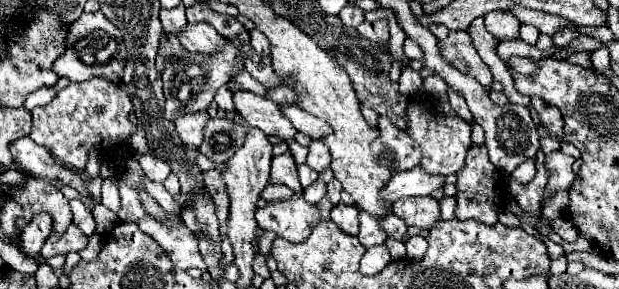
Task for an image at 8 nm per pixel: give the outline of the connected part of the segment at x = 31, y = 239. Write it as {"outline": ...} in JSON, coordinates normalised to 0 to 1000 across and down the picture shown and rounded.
{"outline":[[[63,734],[60,747],[53,747],[53,761],[37,789],[37,810],[34,810],[34,844],[37,844],[37,872],[44,886],[53,886],[60,893],[63,872],[66,872],[66,851],[69,837],[76,830],[76,817],[82,810],[82,740],[76,734]]]}

